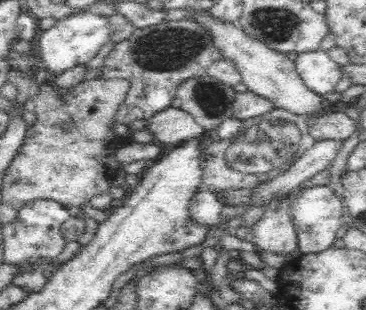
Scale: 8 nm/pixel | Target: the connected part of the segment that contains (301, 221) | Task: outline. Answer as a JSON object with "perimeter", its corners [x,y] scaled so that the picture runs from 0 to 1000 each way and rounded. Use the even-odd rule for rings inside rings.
{"perimeter":[[[893,594],[839,603],[806,629],[792,658],[792,687],[811,739],[814,797],[825,819],[874,816],[918,787],[921,768],[940,742],[932,706],[934,677],[937,648]]]}

